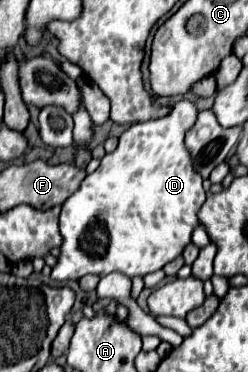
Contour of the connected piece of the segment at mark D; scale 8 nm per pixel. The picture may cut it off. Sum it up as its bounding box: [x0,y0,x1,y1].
[51,101,205,281]

